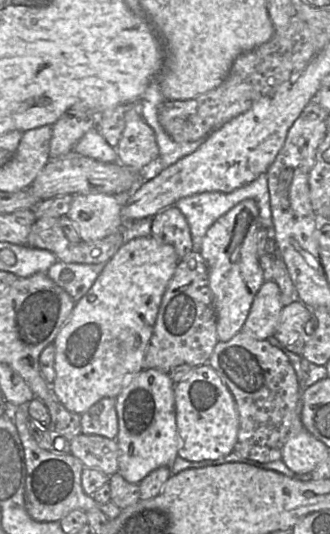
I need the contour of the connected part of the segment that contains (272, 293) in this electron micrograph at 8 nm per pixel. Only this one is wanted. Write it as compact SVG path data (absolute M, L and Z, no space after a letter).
M264 281L256 293L243 330L259 340L267 340L279 323L284 307L279 286L274 281Z

